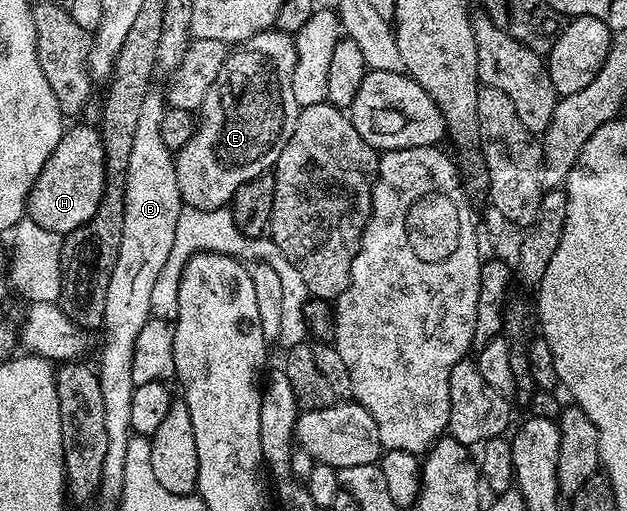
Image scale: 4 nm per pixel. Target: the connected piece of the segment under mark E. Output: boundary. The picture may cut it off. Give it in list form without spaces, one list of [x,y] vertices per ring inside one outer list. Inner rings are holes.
[[[278,30],[258,32],[253,38],[244,40],[242,44],[232,47],[228,51],[225,62],[221,66],[221,74],[217,74],[213,86],[209,86],[209,94],[205,94],[205,98],[197,110],[194,134],[188,138],[183,148],[174,153],[177,186],[181,190],[181,199],[188,209],[199,208],[203,212],[212,212],[214,208],[230,205],[233,194],[241,186],[245,186],[245,182],[257,178],[262,172],[270,172],[274,169],[277,158],[281,158],[281,150],[285,150],[285,142],[289,142],[289,137],[293,134],[293,126],[297,126],[297,118],[299,117],[299,103],[297,98],[293,98],[293,66],[296,62],[294,35]]]

